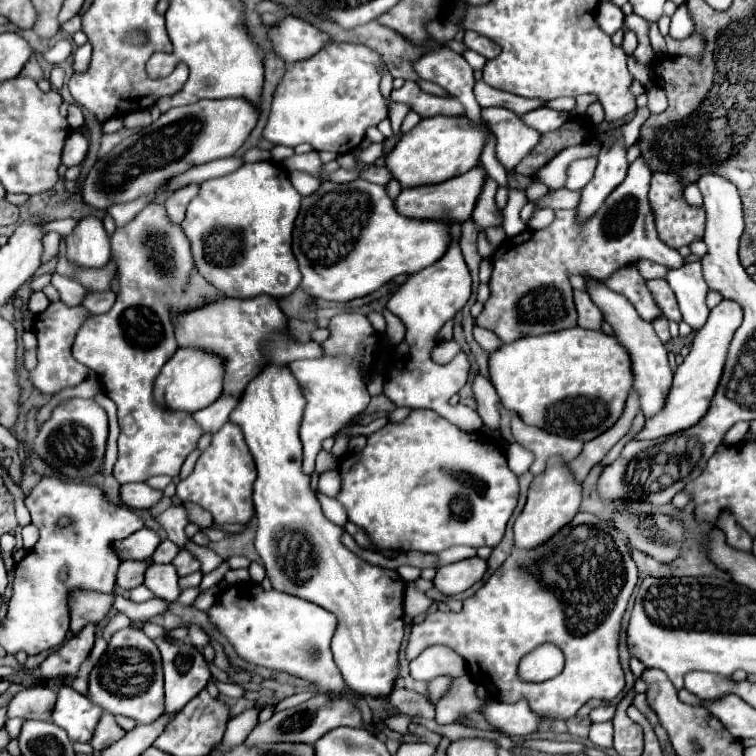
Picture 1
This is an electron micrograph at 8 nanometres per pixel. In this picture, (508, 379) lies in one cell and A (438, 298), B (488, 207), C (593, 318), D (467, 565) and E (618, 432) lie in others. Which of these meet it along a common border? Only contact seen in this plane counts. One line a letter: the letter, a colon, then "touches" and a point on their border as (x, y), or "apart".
A: apart
B: apart
C: touches (588, 328)
D: apart
E: touches (615, 423)

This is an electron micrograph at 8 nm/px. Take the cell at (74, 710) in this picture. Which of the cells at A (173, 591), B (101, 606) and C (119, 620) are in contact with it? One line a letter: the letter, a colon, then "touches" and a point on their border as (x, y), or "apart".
A: apart
B: apart
C: apart

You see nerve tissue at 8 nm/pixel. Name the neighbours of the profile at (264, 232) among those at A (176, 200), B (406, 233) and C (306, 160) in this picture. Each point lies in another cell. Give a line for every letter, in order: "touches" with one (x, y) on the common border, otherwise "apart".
A: touches (189, 203)
B: touches (291, 243)
C: touches (284, 168)

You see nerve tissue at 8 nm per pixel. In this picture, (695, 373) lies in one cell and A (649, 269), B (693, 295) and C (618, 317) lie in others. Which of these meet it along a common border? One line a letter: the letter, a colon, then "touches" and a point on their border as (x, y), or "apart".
A: apart
B: touches (706, 321)
C: touches (665, 399)

